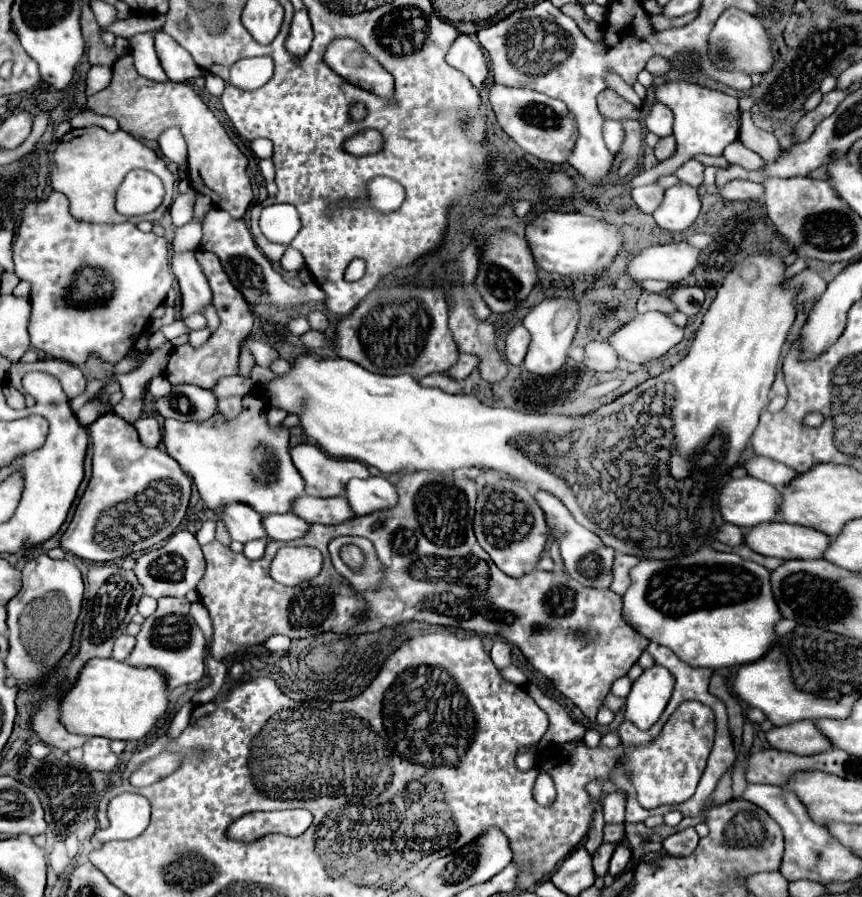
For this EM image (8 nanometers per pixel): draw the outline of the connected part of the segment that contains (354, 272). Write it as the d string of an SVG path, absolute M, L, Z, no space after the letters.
M355 258L355 260L347 266L345 278L347 278L347 280L359 280L363 274L365 274L365 262L363 262L361 258Z

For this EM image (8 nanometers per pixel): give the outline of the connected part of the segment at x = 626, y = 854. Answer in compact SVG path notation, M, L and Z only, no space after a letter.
M619 844L613 852L613 858L611 858L611 864L609 864L609 874L611 876L619 876L627 870L631 862L631 850L625 846L625 844Z

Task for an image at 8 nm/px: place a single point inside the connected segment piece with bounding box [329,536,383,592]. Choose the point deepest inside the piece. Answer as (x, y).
(372, 571)

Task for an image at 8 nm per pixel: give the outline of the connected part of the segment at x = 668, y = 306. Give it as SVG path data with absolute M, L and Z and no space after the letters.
M643 290L639 300L637 300L637 312L639 314L645 314L649 310L655 310L659 308L661 312L665 314L675 314L677 312L677 306L673 304L673 300L669 300L669 294L663 294L663 292L649 292L649 290Z

